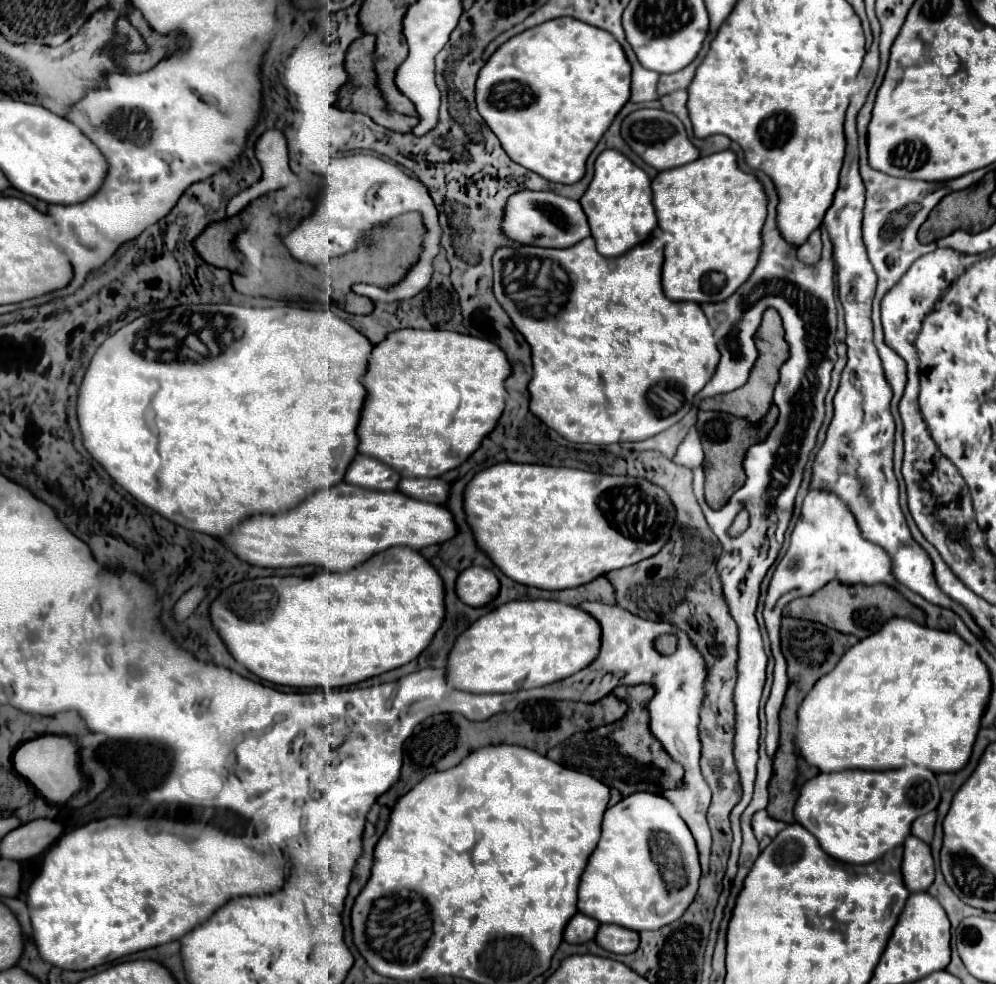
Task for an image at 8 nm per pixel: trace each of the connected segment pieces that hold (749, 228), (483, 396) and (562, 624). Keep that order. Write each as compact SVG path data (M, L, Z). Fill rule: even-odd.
M722 150L710 156L660 172L652 180L652 204L656 208L658 226L664 232L664 266L662 288L670 300L692 300L698 304L726 300L752 274L760 252L760 230L766 218L766 194L762 184L738 168L736 154Z
M406 328L406 330L390 332L382 342L374 344L372 352L368 354L366 372L362 376L362 384L364 384L368 394L366 394L366 402L362 406L362 414L360 414L360 422L358 422L358 452L388 464L400 476L414 476L414 478L436 478L436 476L460 466L462 462L466 462L466 456L470 456L480 446L482 438L494 430L494 426L498 422L498 416L504 410L504 400L506 400L504 380L508 378L508 374L510 374L510 364L506 360L506 354L490 340L474 338L474 336L460 334L460 332L446 332L446 330Z
M516 600L488 612L456 636L446 658L446 682L470 694L538 688L586 668L598 646L600 626L580 608L556 600Z

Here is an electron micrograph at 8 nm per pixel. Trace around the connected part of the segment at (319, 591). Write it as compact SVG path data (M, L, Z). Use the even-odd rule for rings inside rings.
M392 546L390 556L388 556L388 550L376 552L372 558L368 558L366 562L362 562L360 566L356 566L350 572L340 572L340 574L338 572L320 572L320 574L308 576L308 578L270 576L270 578L242 580L238 584L234 584L232 588L224 590L222 596L216 598L210 606L212 626L216 628L218 636L222 638L222 642L226 644L226 648L234 656L234 660L240 662L246 670L250 670L252 674L256 674L262 680L268 680L268 682L280 684L280 686L292 686L292 688L314 688L314 686L342 688L342 686L348 686L348 684L362 682L370 676L384 674L384 672L394 670L402 664L408 664L430 644L432 636L436 634L436 630L442 624L442 618L444 618L444 586L442 586L442 580L440 580L438 572L416 550L412 550L408 546Z

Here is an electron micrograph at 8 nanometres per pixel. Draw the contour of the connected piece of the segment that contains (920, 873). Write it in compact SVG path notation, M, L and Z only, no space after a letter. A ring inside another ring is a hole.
M908 836L904 842L902 876L910 892L926 892L934 882L934 860L930 846L916 836Z

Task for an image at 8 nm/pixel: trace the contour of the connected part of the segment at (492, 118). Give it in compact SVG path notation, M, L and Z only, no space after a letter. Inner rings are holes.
M556 18L556 20L550 20L550 22L544 22L536 28L528 28L524 30L522 34L516 34L514 38L510 38L508 42L504 42L490 58L488 62L484 64L484 68L480 70L480 76L476 80L476 106L478 106L478 112L480 116L486 120L488 128L498 136L504 152L520 166L540 174L542 178L550 180L550 182L560 182L560 184L572 184L572 182L578 182L584 172L586 172L586 158L588 154L592 152L592 148L598 144L598 140L602 138L602 134L608 130L608 126L612 124L614 116L620 112L620 108L628 102L630 98L630 64L624 56L624 50L622 46L614 40L612 34L608 34L606 30L600 30L600 28L594 28L590 24L584 24L576 18Z

